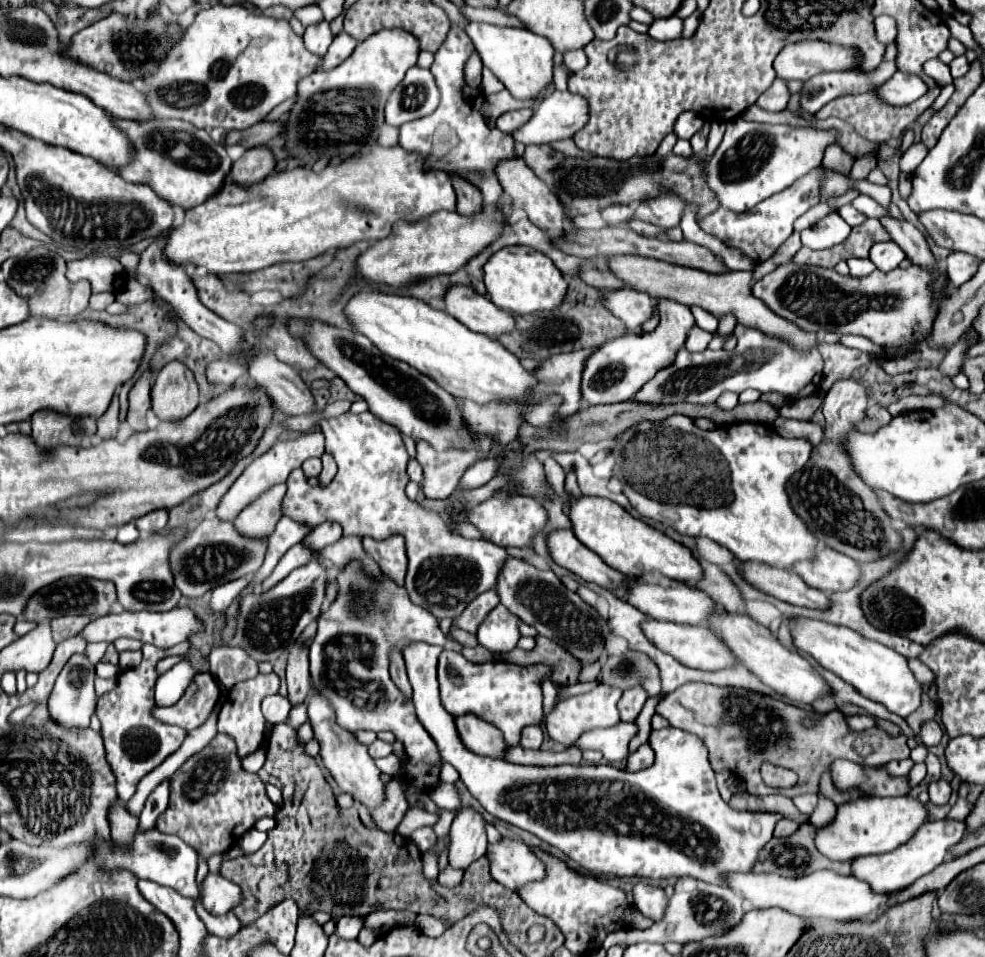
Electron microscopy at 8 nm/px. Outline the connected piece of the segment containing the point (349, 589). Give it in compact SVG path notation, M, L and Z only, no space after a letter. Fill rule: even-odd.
M359 559L349 561L339 571L337 583L339 583L337 597L329 605L329 609L319 615L319 619L317 619L319 629L317 629L317 635L313 637L311 647L309 647L313 691L329 701L329 705L335 711L339 727L343 727L347 731L365 729L365 731L375 731L375 733L379 733L379 731L395 733L395 737L399 741L403 741L405 751L409 755L407 783L417 785L419 789L425 789L425 791L433 789L439 781L439 769L441 769L441 761L439 761L441 757L437 753L437 745L431 739L431 735L425 731L425 727L419 723L413 705L403 701L401 691L391 681L387 653L391 653L391 649L399 649L399 653L403 653L403 649L415 641L427 641L431 645L441 645L443 649L451 649L451 651L461 651L463 645L459 645L453 639L447 639L443 635L443 631L439 629L439 621L431 613L427 613L427 609L411 603L405 587L395 585L385 573L379 573L379 579L371 577Z

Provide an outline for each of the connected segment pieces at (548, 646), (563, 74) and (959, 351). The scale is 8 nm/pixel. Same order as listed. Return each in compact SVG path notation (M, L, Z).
M537 635L535 641L537 641L537 645L535 645L533 651L513 649L511 659L507 657L507 661L523 665L523 667L543 663L543 665L551 667L551 681L555 685L573 685L573 683L577 683L581 663L547 637Z
M565 66L554 68L553 83L556 90L565 91L568 89L568 70Z
M961 339L961 341L957 343L957 347L951 347L951 349L947 351L947 355L945 355L945 359L943 359L941 367L939 367L943 375L953 377L955 373L961 371L961 363L963 363L963 359L965 359L967 347L969 347L969 343L967 343L965 339Z

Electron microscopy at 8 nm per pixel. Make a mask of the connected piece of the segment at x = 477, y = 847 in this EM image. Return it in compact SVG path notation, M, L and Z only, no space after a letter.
M459 807L451 825L451 849L449 863L459 869L467 869L473 861L487 851L487 821L473 807Z

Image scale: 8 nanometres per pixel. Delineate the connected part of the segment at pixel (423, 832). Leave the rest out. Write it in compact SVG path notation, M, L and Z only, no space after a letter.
M419 827L419 829L415 829L413 835L411 835L411 839L417 843L417 847L421 851L427 851L437 841L437 837L433 833L433 827Z

